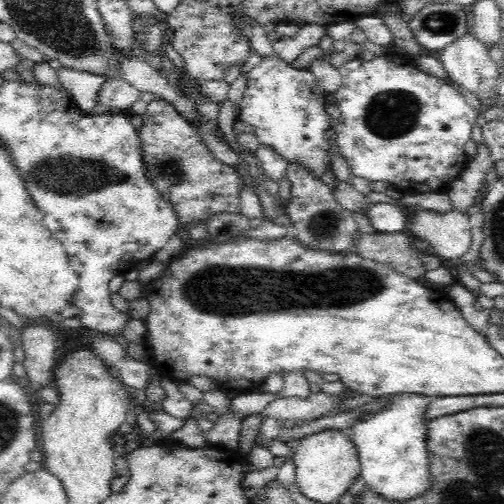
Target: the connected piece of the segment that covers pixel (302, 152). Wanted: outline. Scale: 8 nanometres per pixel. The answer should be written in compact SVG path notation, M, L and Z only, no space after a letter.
M276 55L262 58L259 65L255 66L246 76L247 85L244 96L240 102L239 120L254 126L253 132L260 144L265 144L274 149L290 164L301 164L314 176L322 176L331 167L332 156L328 148L333 141L330 138L332 128L338 120L332 119L326 112L325 90L318 84L314 73L292 67Z

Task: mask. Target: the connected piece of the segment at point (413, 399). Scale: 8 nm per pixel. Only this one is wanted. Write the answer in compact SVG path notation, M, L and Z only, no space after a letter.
M414 393L383 395L384 406L360 416L348 430L348 439L356 447L360 477L369 490L386 500L412 500L430 488L428 420L425 410L431 397Z

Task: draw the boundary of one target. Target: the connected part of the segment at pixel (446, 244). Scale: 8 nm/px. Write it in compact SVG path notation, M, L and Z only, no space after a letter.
M420 208L410 217L410 232L428 242L430 253L456 262L470 250L472 228L468 215L456 209L437 212Z

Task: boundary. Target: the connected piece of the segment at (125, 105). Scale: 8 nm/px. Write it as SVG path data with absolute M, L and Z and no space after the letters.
M104 76L102 89L99 91L96 104L100 103L108 106L108 112L120 113L128 112L130 107L136 100L139 100L141 92L138 91L132 84L124 79Z

